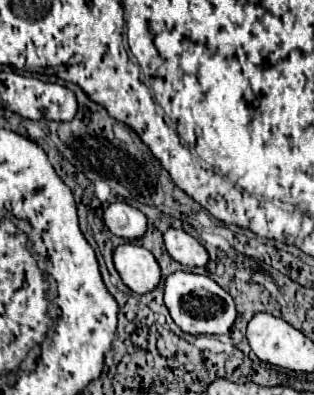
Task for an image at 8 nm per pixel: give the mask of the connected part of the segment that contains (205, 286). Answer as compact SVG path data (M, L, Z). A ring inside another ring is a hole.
M174 272L166 278L164 304L170 310L172 320L186 334L226 334L236 320L236 308L232 296L208 276L192 272Z

